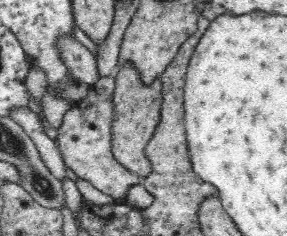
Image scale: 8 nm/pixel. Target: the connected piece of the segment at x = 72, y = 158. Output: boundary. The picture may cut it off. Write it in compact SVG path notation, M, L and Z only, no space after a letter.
M109 76L101 77L96 82L85 98L77 101L76 105L65 112L54 142L67 170L75 173L78 179L91 183L95 189L122 200L128 187L143 183L143 179L117 163L111 151L110 127L115 80Z

